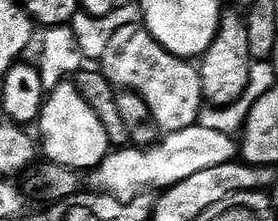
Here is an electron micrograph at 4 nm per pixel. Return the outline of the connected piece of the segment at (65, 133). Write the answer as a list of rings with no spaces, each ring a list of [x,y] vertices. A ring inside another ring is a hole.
[[[74,83],[59,85],[46,94],[43,109],[39,112],[37,122],[38,136],[41,138],[41,153],[48,162],[61,164],[78,171],[94,171],[107,158],[112,143],[107,138],[101,119],[97,119],[97,111],[85,103],[81,91]]]

